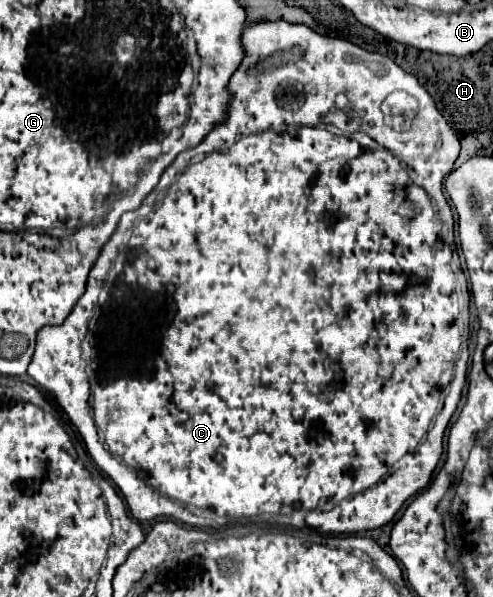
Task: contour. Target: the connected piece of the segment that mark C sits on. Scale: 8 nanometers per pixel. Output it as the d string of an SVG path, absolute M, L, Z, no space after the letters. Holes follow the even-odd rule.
M260 21L248 25L240 35L240 43L244 59L228 83L232 97L226 119L214 125L198 147L188 151L190 163L186 163L180 173L164 173L142 205L124 213L136 223L128 225L126 221L120 221L90 271L86 293L74 305L66 321L58 327L42 327L42 331L38 331L28 375L78 427L90 457L118 485L138 521L168 517L190 527L223 528L225 519L262 515L263 523L267 525L310 525L322 533L358 533L378 529L392 521L406 499L428 485L442 455L444 429L458 407L460 391L467 380L469 281L454 245L453 213L442 195L442 181L458 159L460 139L440 115L434 99L418 79L380 53L368 53L346 39L320 35L306 25L294 25L288 21ZM336 223L342 223L344 227L342 237L338 237L340 229L336 229ZM118 253L124 261L120 283L134 285L118 285ZM89 321L90 343L94 351L92 365L96 365L94 377L89 377L90 383L84 371L90 363L84 363L80 351L80 341L87 333ZM150 331L160 335L160 347L154 343Z

